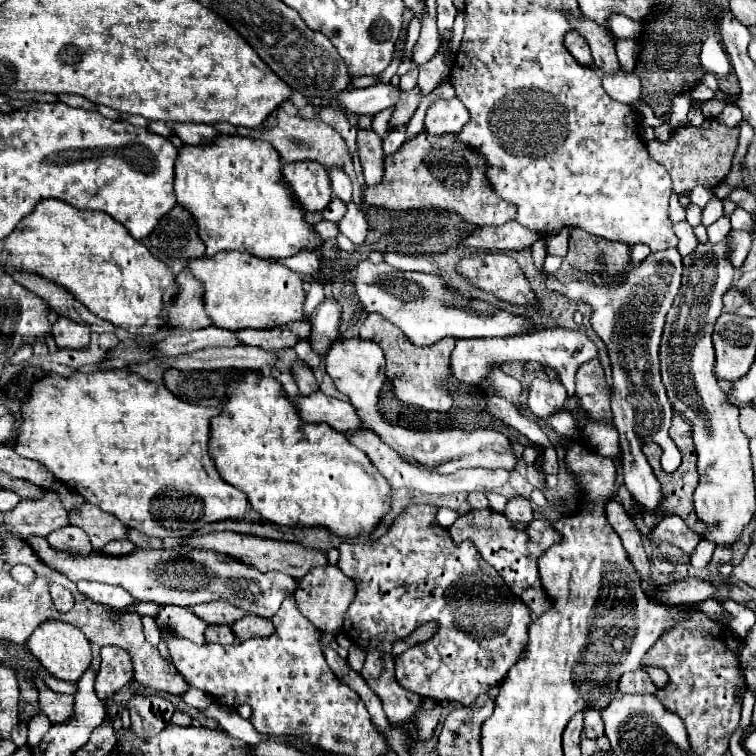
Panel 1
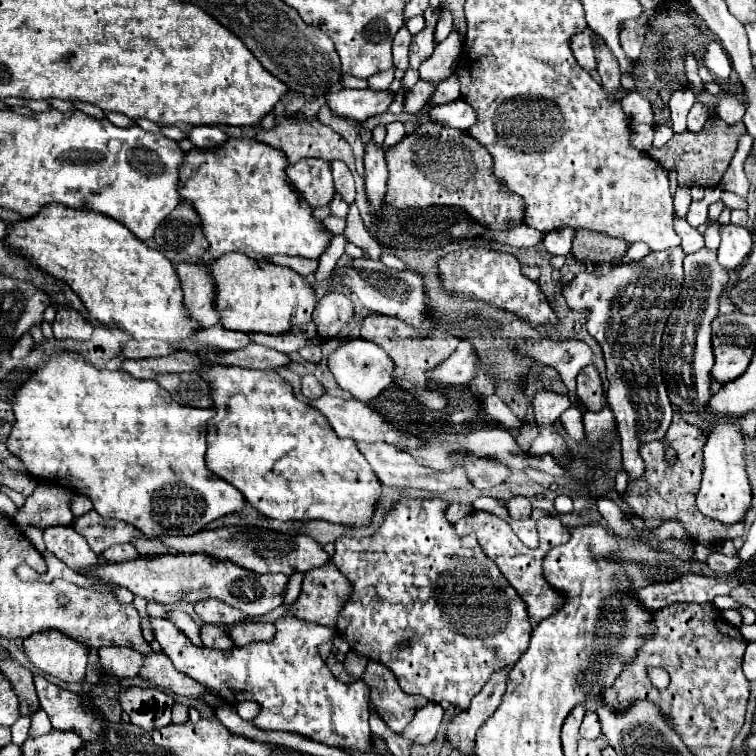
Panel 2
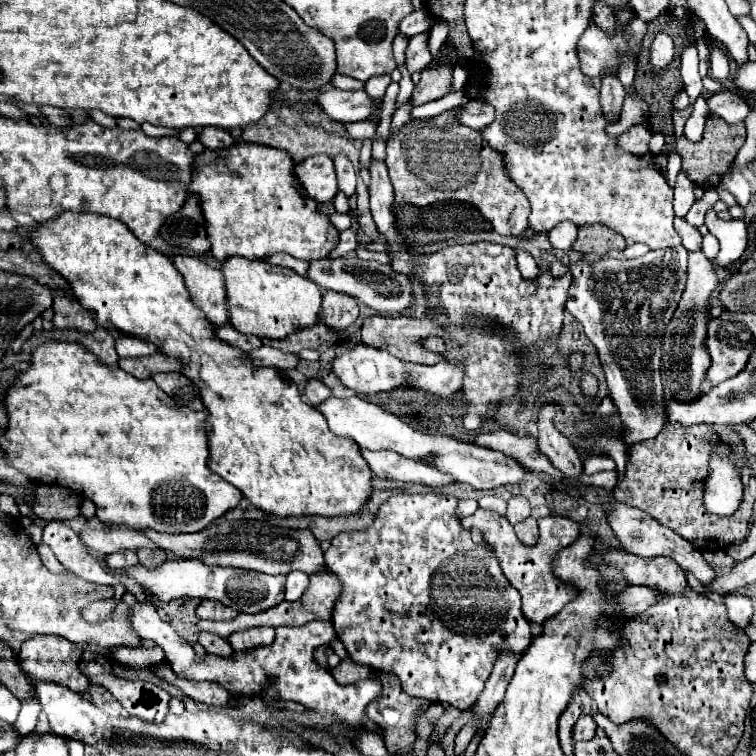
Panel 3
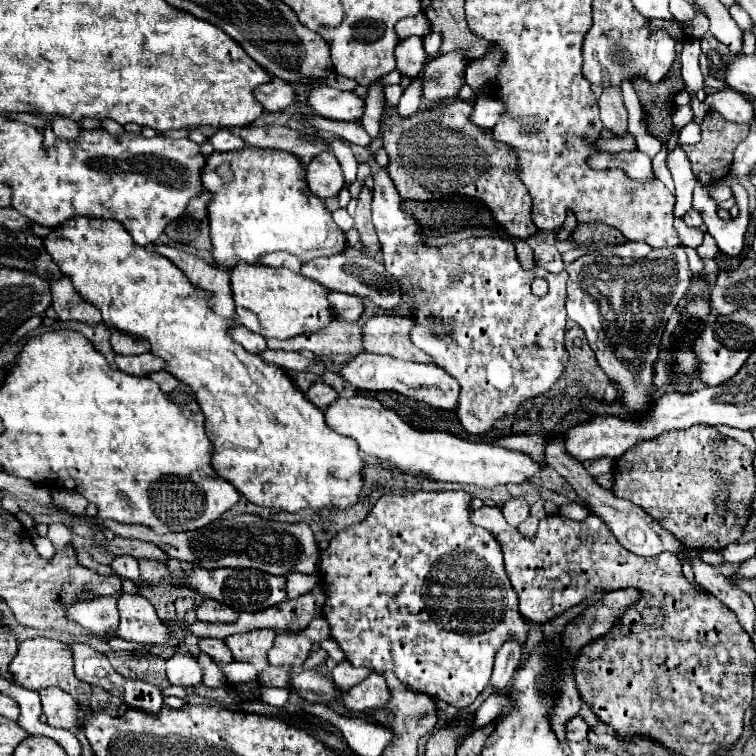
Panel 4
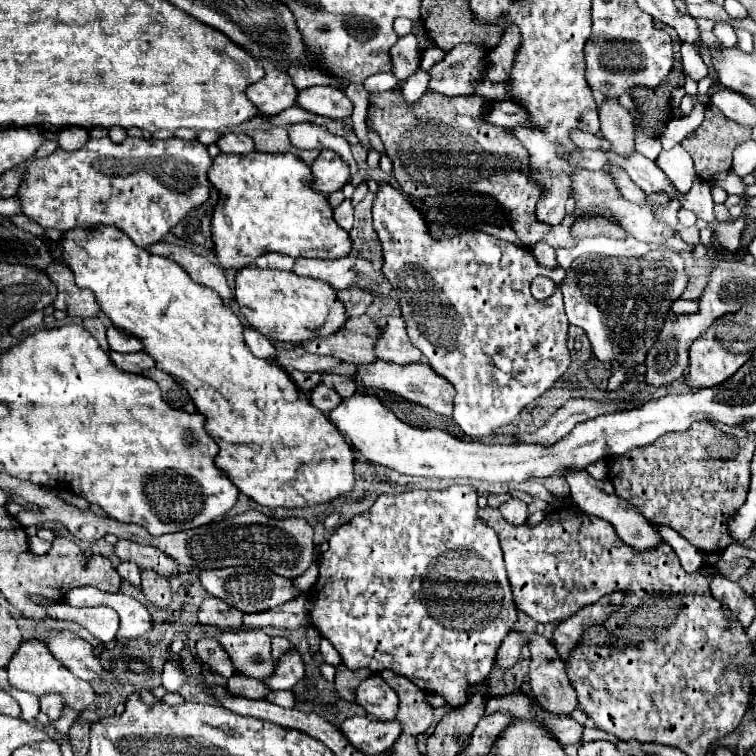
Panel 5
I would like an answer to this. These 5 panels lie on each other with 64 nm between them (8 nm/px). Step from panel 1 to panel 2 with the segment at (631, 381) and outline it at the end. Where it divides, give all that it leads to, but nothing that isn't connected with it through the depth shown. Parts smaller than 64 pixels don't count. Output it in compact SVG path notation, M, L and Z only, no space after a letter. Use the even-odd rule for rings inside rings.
M680 246L650 252L636 264L598 266L590 272L580 272L562 288L568 308L588 312L588 332L604 350L608 368L606 396L618 424L624 470L630 480L638 480L644 474L644 460L638 452L640 440L660 440L674 414L660 372L660 340L682 288L682 260L684 252Z

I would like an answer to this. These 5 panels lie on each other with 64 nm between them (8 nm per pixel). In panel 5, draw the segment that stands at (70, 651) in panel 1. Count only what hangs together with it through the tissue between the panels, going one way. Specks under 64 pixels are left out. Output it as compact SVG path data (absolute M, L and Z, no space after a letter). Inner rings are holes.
M26 640L26 642L22 642L20 648L18 648L18 652L12 656L12 660L10 660L10 664L8 664L6 670L8 670L8 680L10 680L10 684L12 684L14 688L24 690L24 692L30 692L30 694L36 694L36 696L44 696L44 694L56 692L56 694L60 694L60 696L66 700L68 708L66 708L66 712L62 714L60 720L50 722L46 714L40 714L40 716L38 716L38 722L40 722L40 724L50 724L50 726L54 726L56 730L60 730L62 734L68 734L68 730L70 730L74 718L76 718L82 710L86 710L86 708L92 704L92 700L96 698L92 686L90 686L88 682L84 682L84 680L72 676L72 672L68 672L68 668L64 668L64 666L60 664L60 660L56 660L56 658L52 656L52 652L48 650L48 646L46 646L42 640Z

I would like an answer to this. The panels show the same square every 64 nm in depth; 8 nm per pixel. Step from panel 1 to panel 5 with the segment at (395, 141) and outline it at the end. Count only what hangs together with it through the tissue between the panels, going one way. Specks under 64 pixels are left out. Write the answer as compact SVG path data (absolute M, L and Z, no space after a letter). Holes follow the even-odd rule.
M418 70L414 76L410 76L410 78L402 84L402 96L404 96L406 104L420 100L422 94L426 92L426 86L428 86L428 72Z

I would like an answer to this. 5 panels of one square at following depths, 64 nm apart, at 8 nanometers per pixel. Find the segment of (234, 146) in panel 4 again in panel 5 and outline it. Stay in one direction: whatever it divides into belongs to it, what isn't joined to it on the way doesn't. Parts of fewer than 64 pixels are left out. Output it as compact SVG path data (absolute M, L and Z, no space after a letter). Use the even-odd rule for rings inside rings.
M222 134L216 144L224 154L246 154L256 150L252 138L248 138L246 134Z

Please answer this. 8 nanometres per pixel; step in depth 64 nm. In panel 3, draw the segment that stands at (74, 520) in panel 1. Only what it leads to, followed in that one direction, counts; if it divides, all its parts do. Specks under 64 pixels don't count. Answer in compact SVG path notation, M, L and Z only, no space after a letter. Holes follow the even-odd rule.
M96 516L86 520L86 526L80 532L82 542L90 548L96 550L100 554L112 554L118 550L138 550L138 548L156 548L156 544L152 544L152 540L148 540L148 536L144 536L144 532L132 530L128 526L106 526L104 522L100 522Z

